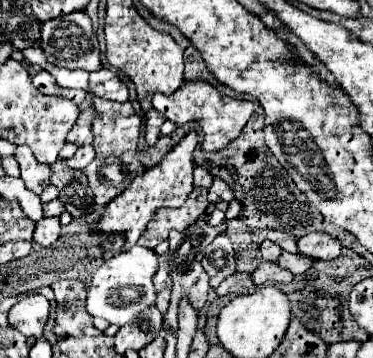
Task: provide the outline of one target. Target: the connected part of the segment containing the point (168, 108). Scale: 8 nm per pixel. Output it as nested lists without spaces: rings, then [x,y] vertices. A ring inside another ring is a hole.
[[[185,81],[173,95],[155,93],[153,107],[177,125],[199,119],[201,127],[203,127],[203,149],[205,151],[219,151],[219,149],[227,147],[227,143],[231,143],[241,133],[241,129],[245,127],[245,123],[249,121],[249,117],[253,115],[253,109],[255,109],[253,101],[221,95],[207,81]]]

